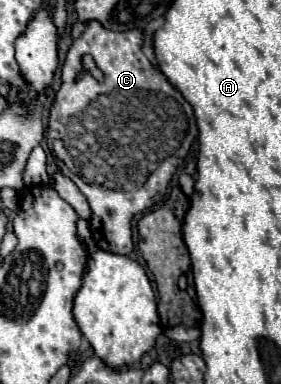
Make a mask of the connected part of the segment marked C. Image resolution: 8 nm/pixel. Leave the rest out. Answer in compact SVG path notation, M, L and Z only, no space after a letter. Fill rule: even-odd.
M89 22L85 32L71 44L69 52L67 52L67 58L65 58L65 64L63 64L63 76L61 76L61 88L57 90L53 102L51 102L51 110L49 110L49 126L47 126L47 144L49 144L49 150L53 152L55 160L61 164L63 168L63 174L69 176L77 186L79 190L85 194L89 206L91 206L91 218L89 218L89 228L91 228L91 234L93 234L93 240L97 242L99 248L107 250L107 252L115 252L115 254L129 254L133 250L133 240L131 240L131 218L147 208L151 208L153 204L157 204L165 192L167 192L167 186L169 186L169 180L171 176L175 174L179 162L187 156L193 140L197 138L197 126L195 126L195 118L193 118L193 108L189 108L189 102L169 84L169 80L159 72L155 70L155 66L145 58L145 54L141 52L141 38L143 34L139 30L127 30L127 32L113 32L113 30L105 30L99 22ZM83 54L91 54L93 60L97 62L97 66L101 68L101 72L105 74L105 82L99 84L93 76L89 74L83 74L81 80L77 80L79 72L81 72L81 56Z

